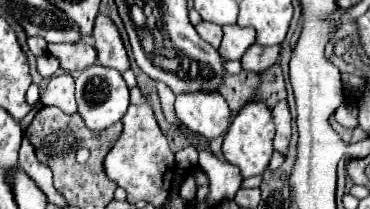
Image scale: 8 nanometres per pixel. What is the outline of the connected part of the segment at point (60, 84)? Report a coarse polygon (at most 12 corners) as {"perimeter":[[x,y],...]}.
{"perimeter":[[58,75],[42,95],[44,105],[76,113],[74,77]]}

